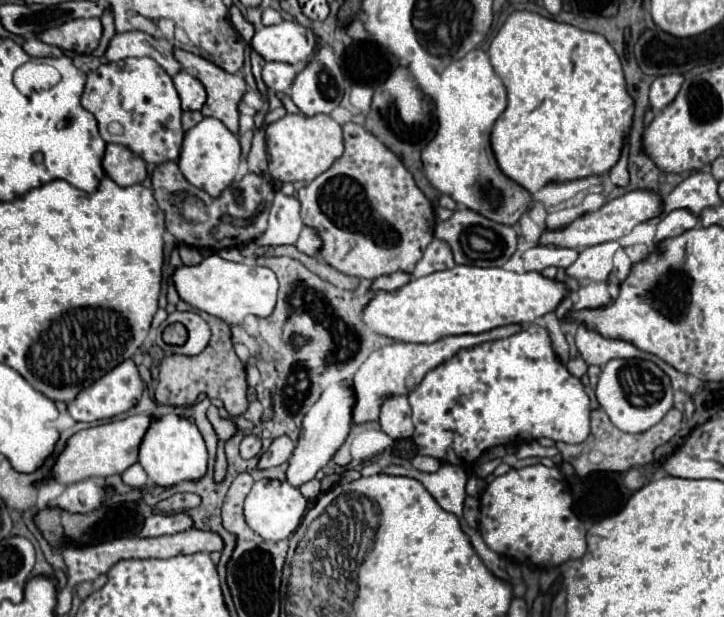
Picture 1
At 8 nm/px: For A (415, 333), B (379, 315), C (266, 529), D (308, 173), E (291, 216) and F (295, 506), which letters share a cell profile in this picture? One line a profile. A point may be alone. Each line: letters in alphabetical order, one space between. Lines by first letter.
A B
C F
D
E

